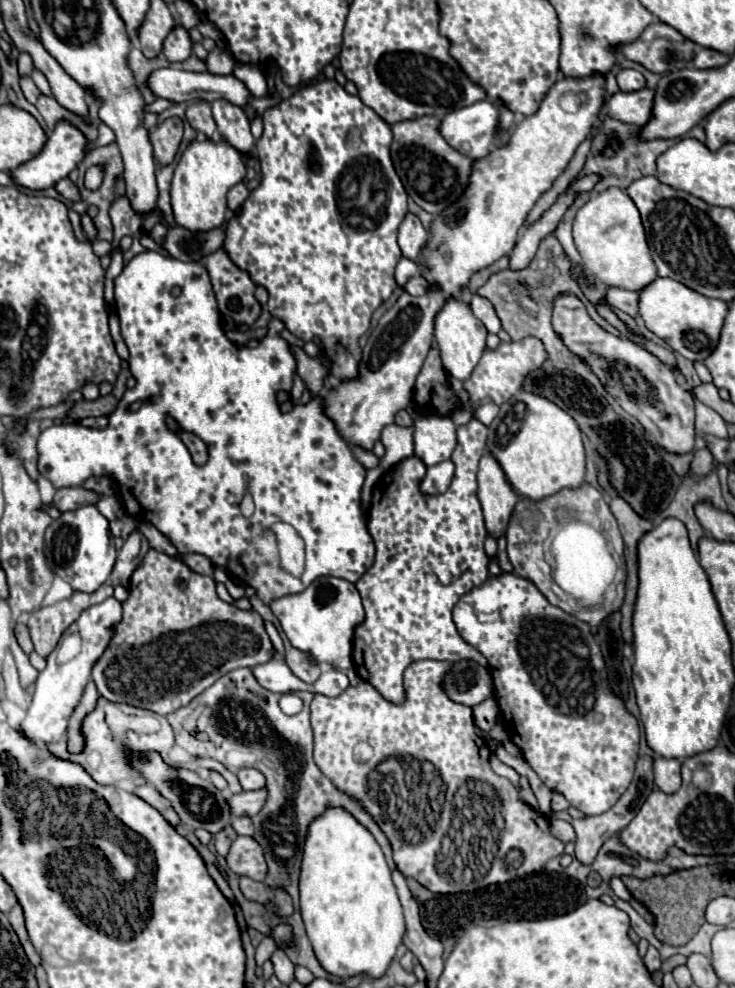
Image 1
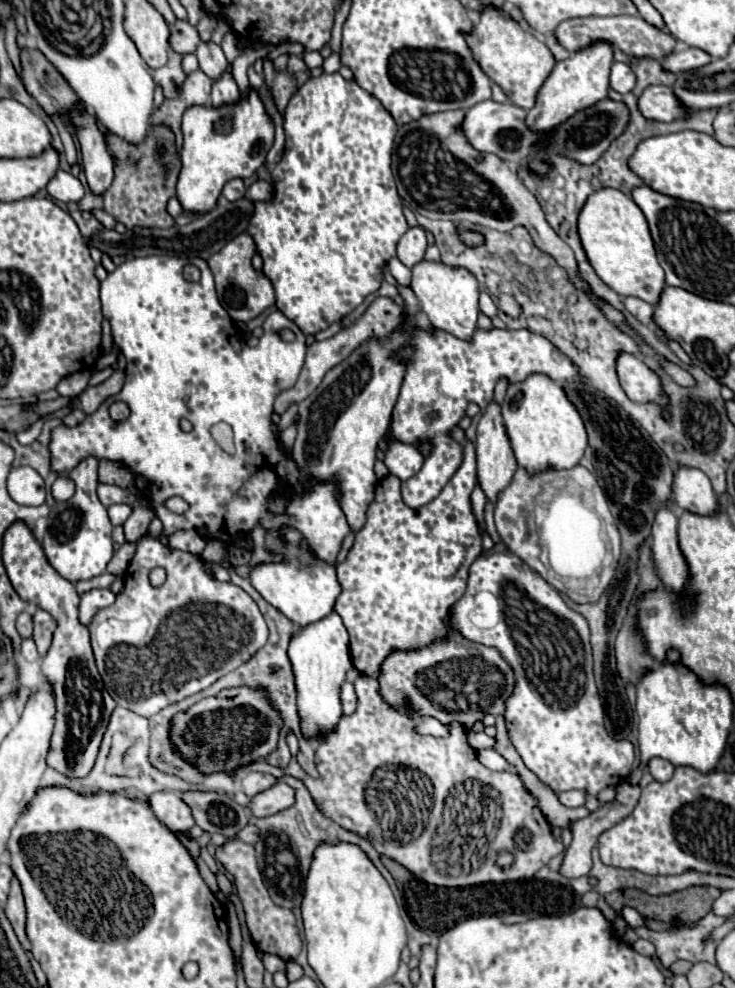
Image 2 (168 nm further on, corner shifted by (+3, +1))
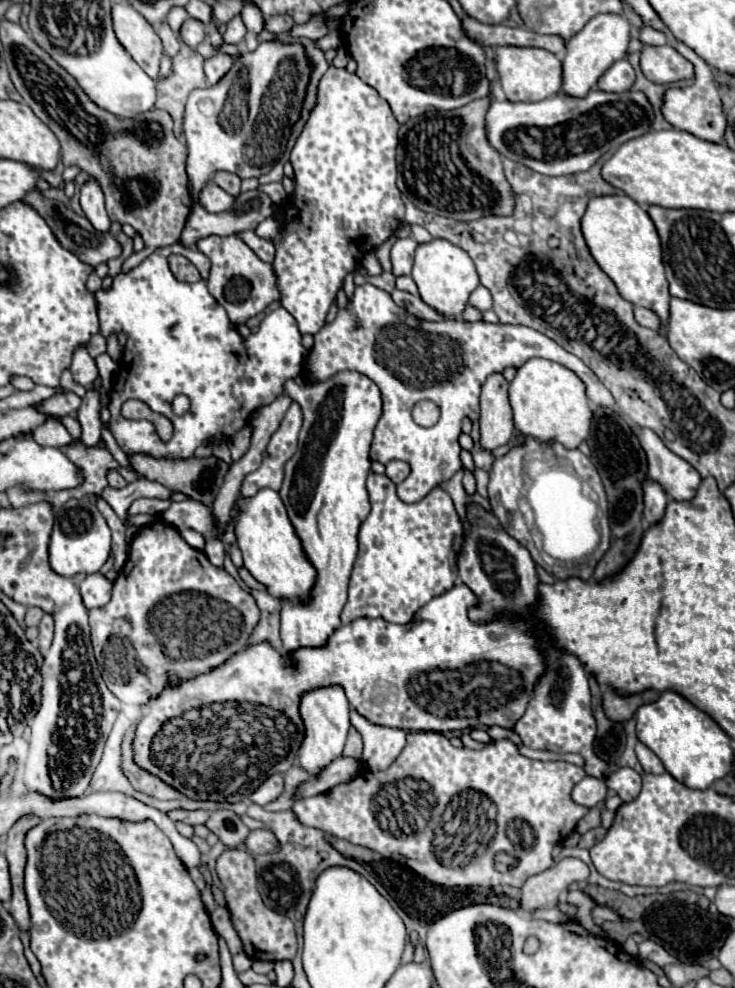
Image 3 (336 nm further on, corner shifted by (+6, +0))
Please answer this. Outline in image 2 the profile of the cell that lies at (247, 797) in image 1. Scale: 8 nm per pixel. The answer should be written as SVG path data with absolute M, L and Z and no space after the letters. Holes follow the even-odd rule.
M277 781L273 787L251 797L249 811L253 817L267 817L291 807L293 801L295 801L295 791L289 785Z

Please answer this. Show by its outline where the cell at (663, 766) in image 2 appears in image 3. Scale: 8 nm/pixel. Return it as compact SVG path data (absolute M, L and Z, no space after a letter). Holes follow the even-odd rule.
M642 742L636 744L636 756L638 756L644 772L650 772L650 774L662 774L664 772L660 758L650 748L646 748Z

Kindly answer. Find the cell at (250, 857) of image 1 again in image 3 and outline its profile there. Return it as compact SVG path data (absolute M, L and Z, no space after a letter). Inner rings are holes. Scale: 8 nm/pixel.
M242 848L222 852L216 864L216 874L224 886L224 898L226 898L230 918L232 918L232 926L240 936L244 952L252 960L270 960L270 962L292 960L296 956L294 924L290 918L264 906L256 890L256 872L254 872L252 854Z

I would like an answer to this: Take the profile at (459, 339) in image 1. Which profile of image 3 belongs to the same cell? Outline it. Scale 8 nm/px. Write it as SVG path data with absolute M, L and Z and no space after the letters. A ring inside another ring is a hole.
M432 238L432 242L418 244L412 278L418 284L422 300L452 320L460 318L464 306L468 304L468 296L480 284L476 266L470 260L470 256L460 246L456 246L444 238Z

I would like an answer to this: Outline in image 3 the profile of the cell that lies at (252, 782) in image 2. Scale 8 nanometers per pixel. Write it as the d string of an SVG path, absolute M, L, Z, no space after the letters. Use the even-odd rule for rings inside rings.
M274 774L250 796L250 800L258 806L266 806L268 802L276 800L282 794L282 790L284 790L284 778L280 774Z

